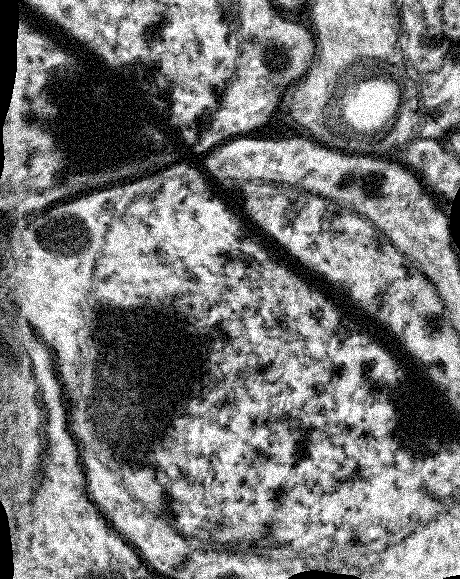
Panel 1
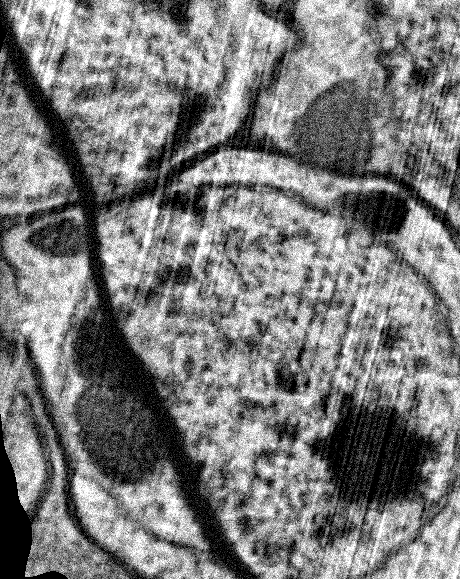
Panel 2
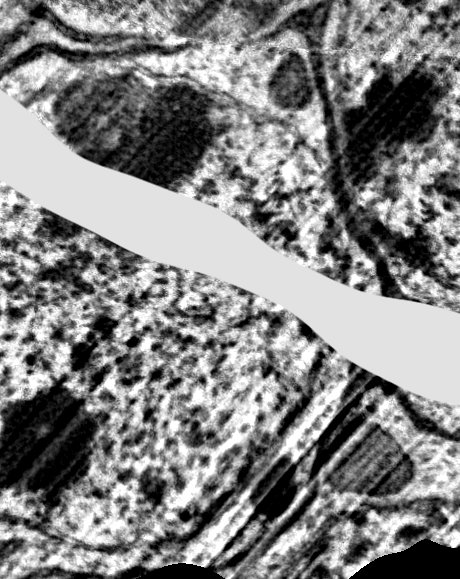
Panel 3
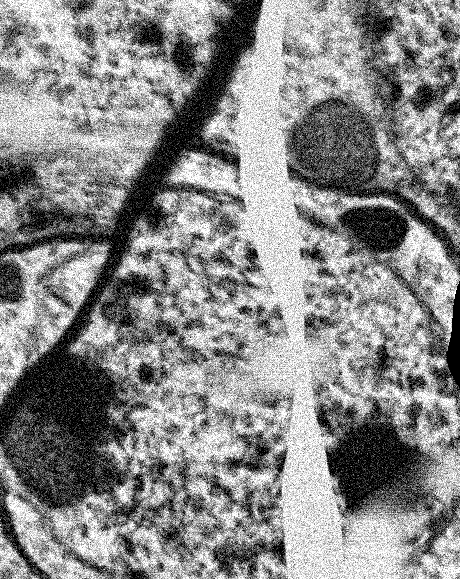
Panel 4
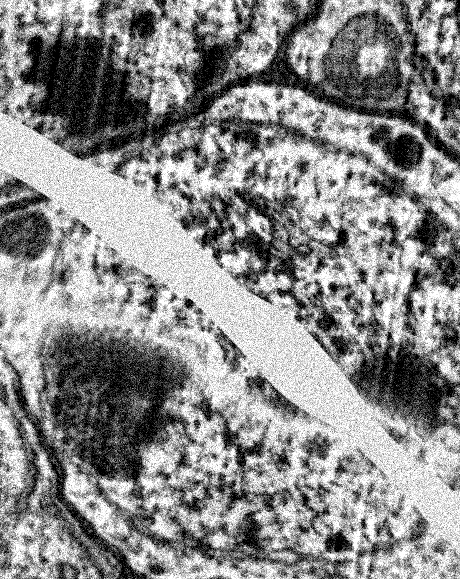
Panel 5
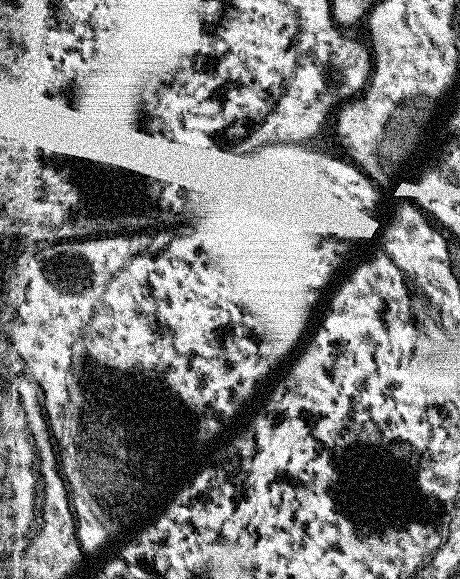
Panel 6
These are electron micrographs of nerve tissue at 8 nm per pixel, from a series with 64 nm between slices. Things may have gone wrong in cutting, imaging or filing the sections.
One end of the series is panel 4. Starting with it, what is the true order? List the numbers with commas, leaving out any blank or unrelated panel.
4, 2, 3, 5, 6, 1

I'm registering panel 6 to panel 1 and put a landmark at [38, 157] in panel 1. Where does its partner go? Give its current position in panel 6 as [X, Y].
[52, 195]

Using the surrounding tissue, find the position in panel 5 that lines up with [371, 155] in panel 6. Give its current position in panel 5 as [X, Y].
[328, 71]

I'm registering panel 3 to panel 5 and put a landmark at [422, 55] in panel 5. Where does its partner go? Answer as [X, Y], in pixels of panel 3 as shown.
[367, 521]

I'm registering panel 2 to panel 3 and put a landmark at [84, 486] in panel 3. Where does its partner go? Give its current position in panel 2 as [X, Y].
[411, 407]

